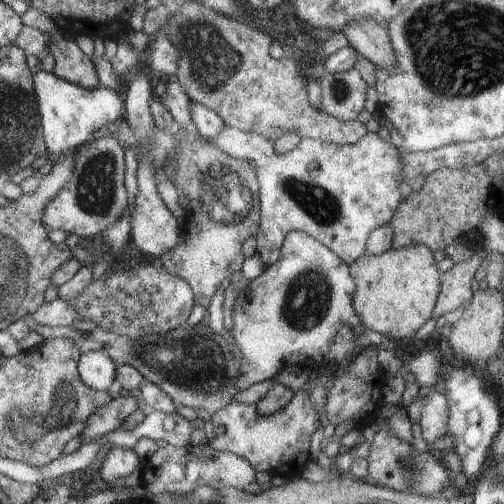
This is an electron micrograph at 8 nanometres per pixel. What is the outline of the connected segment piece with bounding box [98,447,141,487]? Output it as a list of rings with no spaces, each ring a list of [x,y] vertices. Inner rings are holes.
[[[112,447],[103,457],[99,467],[99,475],[105,486],[110,486],[111,480],[125,478],[140,464],[138,456],[129,448]]]

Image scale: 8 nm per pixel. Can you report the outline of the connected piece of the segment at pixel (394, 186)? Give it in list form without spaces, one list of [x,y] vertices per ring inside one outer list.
[[[221,126],[215,138],[203,138],[229,158],[245,159],[255,166],[259,222],[254,234],[256,253],[264,266],[273,264],[280,253],[283,238],[291,231],[301,231],[326,246],[341,262],[351,264],[365,255],[365,240],[371,230],[387,224],[402,197],[398,186],[401,160],[397,147],[374,132],[366,131],[349,145],[299,139],[283,154],[273,150],[273,143],[254,132]]]

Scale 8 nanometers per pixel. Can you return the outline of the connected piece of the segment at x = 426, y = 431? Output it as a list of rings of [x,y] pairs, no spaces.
[[[431,388],[423,389],[423,406],[419,410],[420,435],[426,443],[437,440],[441,435],[445,436],[445,424],[447,424],[447,400],[445,396]]]

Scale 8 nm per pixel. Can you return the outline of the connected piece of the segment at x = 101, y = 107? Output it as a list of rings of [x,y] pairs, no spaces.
[[[31,70],[31,84],[34,84],[38,114],[40,118],[41,134],[46,151],[51,154],[59,154],[75,151],[85,144],[101,126],[115,122],[117,118],[123,118],[122,94],[113,92],[111,88],[97,86],[86,89],[82,86],[61,80],[53,73]]]

